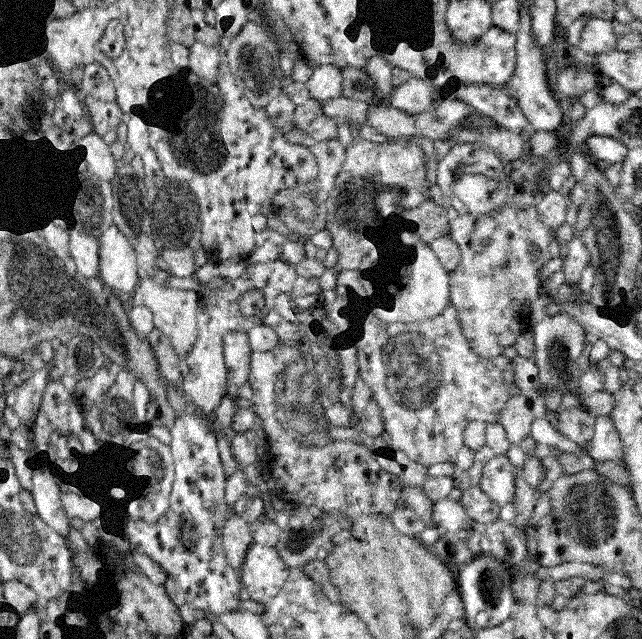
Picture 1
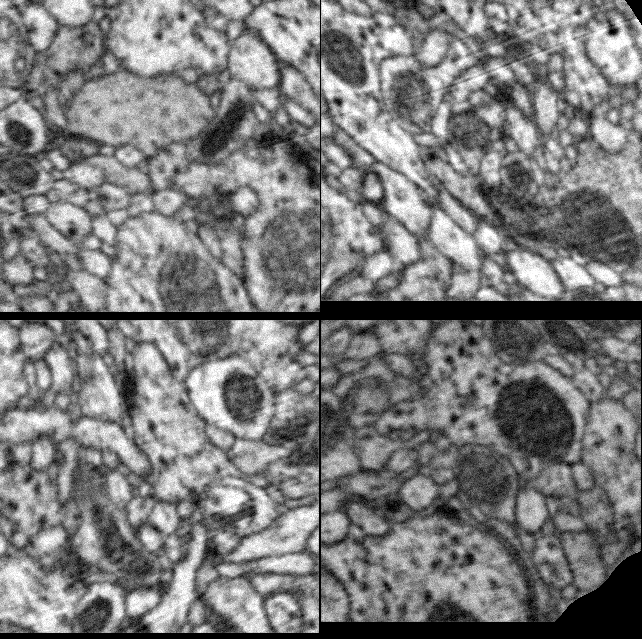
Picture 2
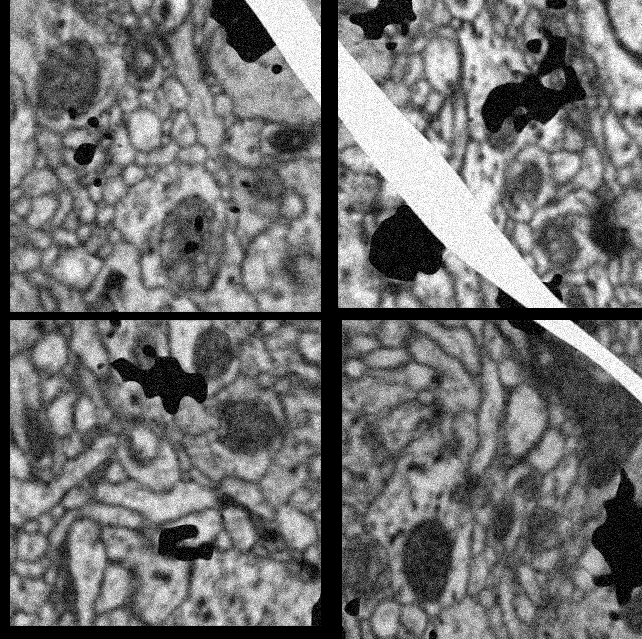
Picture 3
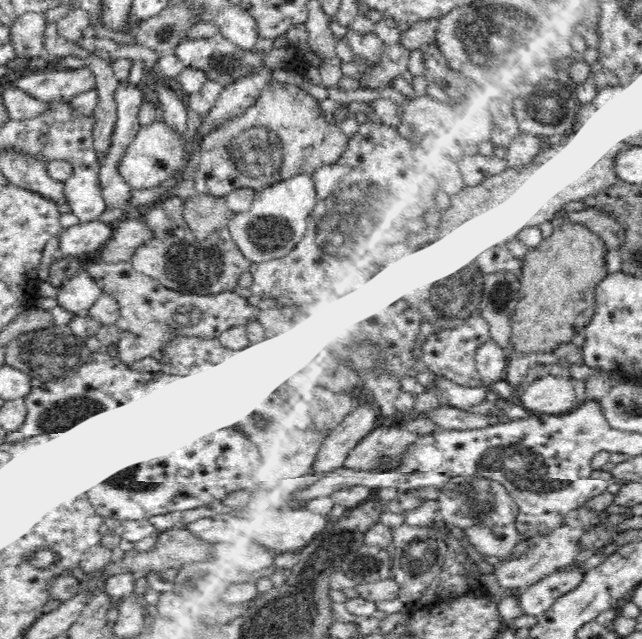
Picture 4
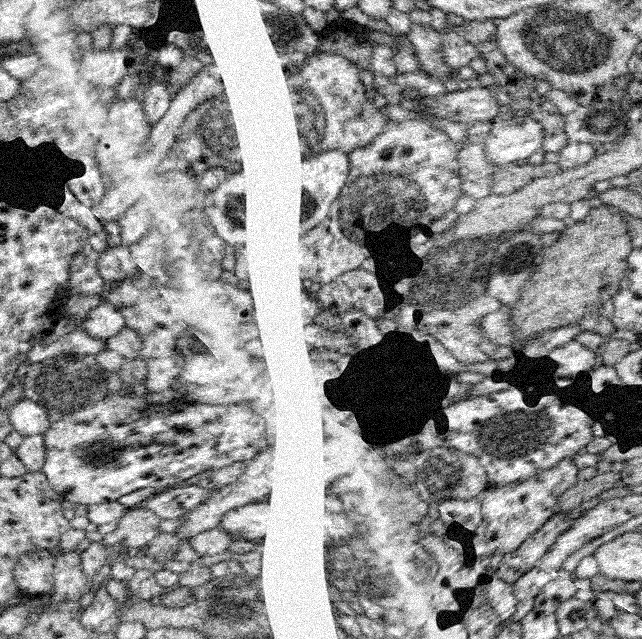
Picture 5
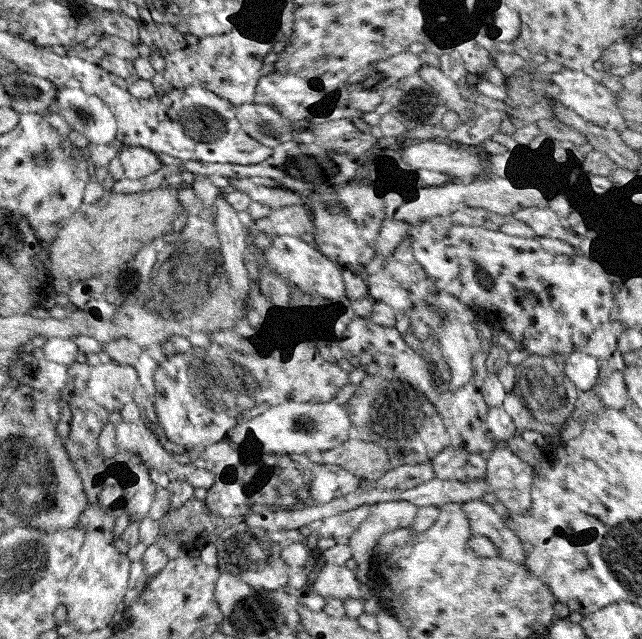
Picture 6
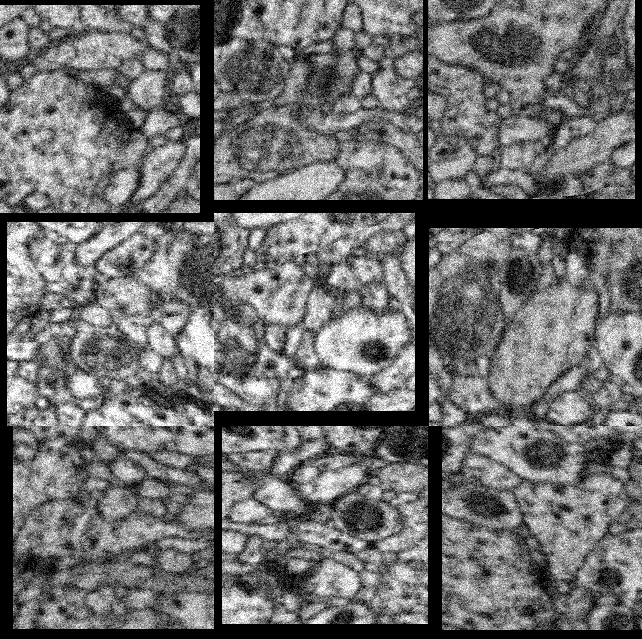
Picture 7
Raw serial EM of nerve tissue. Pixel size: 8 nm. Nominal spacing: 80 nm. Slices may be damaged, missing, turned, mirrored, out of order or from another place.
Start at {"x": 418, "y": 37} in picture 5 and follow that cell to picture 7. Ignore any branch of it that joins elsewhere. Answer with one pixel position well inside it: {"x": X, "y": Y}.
{"x": 392, "y": 91}

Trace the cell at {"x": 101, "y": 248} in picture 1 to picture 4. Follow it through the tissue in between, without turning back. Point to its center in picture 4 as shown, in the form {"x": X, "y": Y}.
{"x": 279, "y": 533}

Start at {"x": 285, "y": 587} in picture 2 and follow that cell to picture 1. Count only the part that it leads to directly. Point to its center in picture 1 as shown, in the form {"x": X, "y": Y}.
{"x": 467, "y": 20}

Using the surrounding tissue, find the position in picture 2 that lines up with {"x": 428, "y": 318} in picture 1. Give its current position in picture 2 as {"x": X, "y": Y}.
{"x": 198, "y": 366}

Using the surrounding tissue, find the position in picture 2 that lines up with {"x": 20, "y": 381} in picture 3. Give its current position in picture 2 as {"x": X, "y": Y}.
{"x": 105, "y": 541}

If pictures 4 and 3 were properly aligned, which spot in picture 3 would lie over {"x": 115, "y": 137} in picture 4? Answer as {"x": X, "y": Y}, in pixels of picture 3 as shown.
{"x": 136, "y": 503}

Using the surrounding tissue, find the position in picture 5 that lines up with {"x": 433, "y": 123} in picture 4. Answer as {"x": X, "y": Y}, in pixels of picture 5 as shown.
{"x": 489, "y": 116}

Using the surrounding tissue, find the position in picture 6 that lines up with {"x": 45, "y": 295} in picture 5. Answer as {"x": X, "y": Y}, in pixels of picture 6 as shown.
{"x": 549, "y": 476}

